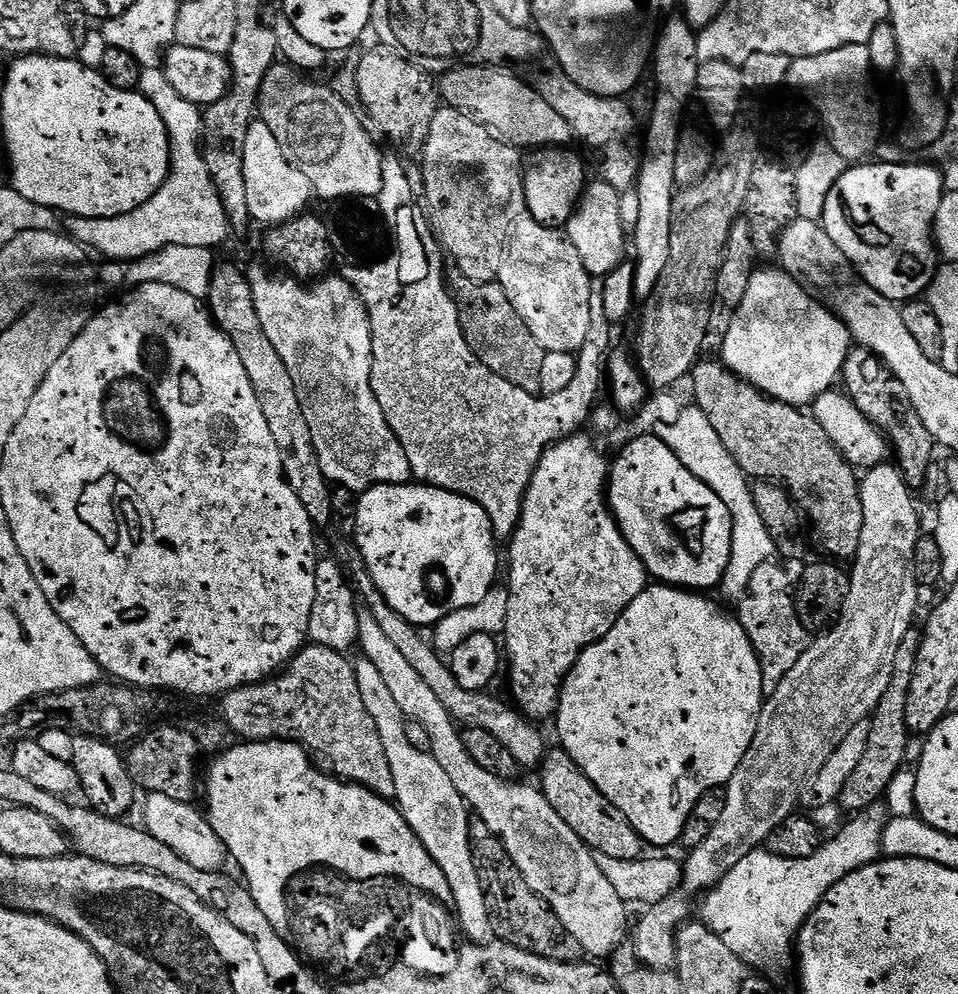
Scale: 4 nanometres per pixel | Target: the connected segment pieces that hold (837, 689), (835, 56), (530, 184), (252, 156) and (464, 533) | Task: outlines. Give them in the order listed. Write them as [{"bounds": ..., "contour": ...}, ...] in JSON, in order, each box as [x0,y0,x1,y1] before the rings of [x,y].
[{"bounds":[632,462,922,972],"contour":[[[885,462],[879,464],[876,468],[867,469],[866,475],[860,480],[860,497],[862,498],[862,518],[864,525],[862,526],[862,542],[858,546],[858,554],[854,558],[854,563],[850,568],[850,594],[846,594],[846,602],[844,609],[840,615],[840,619],[832,625],[831,629],[809,643],[806,654],[802,654],[802,658],[798,658],[797,664],[790,669],[790,674],[786,674],[786,678],[782,678],[782,682],[778,682],[778,690],[774,690],[774,694],[766,697],[760,717],[758,718],[758,726],[754,734],[754,742],[750,742],[750,750],[746,750],[746,754],[742,758],[742,762],[738,766],[738,770],[734,770],[734,774],[728,780],[726,791],[723,793],[724,809],[722,810],[722,818],[718,818],[718,822],[714,826],[714,830],[710,830],[710,834],[706,834],[706,842],[702,842],[698,847],[691,849],[687,853],[688,861],[685,859],[682,864],[682,879],[679,890],[671,892],[666,898],[662,898],[662,902],[657,904],[649,904],[643,909],[644,917],[640,921],[635,921],[634,933],[632,940],[636,950],[636,957],[647,966],[654,970],[662,970],[663,972],[673,971],[676,967],[676,936],[680,933],[680,929],[689,923],[691,914],[694,912],[694,904],[692,908],[692,896],[699,897],[701,894],[707,893],[715,888],[718,882],[722,882],[722,878],[726,878],[726,874],[730,874],[730,870],[734,870],[734,866],[738,866],[738,862],[742,862],[742,858],[746,858],[746,854],[757,851],[771,836],[771,832],[783,825],[783,823],[793,816],[797,811],[796,807],[801,807],[804,799],[804,790],[808,787],[808,783],[816,777],[818,770],[822,770],[822,766],[826,766],[826,762],[830,762],[830,754],[834,754],[834,750],[838,750],[838,746],[842,746],[842,738],[846,738],[846,734],[850,734],[850,730],[854,730],[854,726],[858,722],[869,719],[872,711],[878,706],[878,702],[882,702],[882,694],[886,694],[886,686],[890,686],[890,678],[894,674],[894,657],[898,654],[898,646],[902,642],[902,638],[906,638],[906,634],[914,626],[912,620],[916,616],[916,603],[922,595],[921,589],[916,582],[914,574],[914,550],[918,546],[922,535],[920,529],[920,516],[916,513],[916,504],[912,501],[914,496],[913,489],[909,488],[904,480],[904,476],[900,473],[899,467],[895,463]]]},{"bounds":[786,44,878,162],"contour":[[[851,44],[842,46],[838,50],[830,50],[826,54],[814,54],[813,56],[795,57],[790,66],[790,74],[786,81],[787,87],[793,88],[796,92],[805,92],[813,96],[815,107],[826,125],[826,136],[834,150],[842,154],[845,162],[860,162],[865,159],[868,151],[875,149],[878,144],[876,140],[876,116],[878,120],[878,104],[872,101],[872,92],[868,89],[868,72],[871,73],[870,50],[867,44]]]},{"bounds":[522,146,586,229],"contour":[[[549,146],[531,153],[527,157],[526,167],[522,172],[524,190],[522,204],[526,207],[527,215],[534,217],[542,226],[547,228],[563,229],[568,219],[576,212],[576,206],[580,203],[580,197],[584,195],[586,179],[584,180],[585,161],[568,152],[564,146]]]},{"bounds":[242,119,314,226],"contour":[[[253,119],[250,130],[246,130],[246,154],[242,154],[242,166],[246,170],[246,203],[255,223],[263,226],[284,224],[293,216],[301,215],[307,209],[304,207],[314,200],[310,178],[282,154],[278,138],[274,138],[270,126],[266,126],[262,119]]]},{"bounds":[354,482,497,626],"contour":[[[419,482],[376,484],[359,493],[354,524],[354,543],[366,562],[366,570],[370,570],[370,578],[374,578],[374,586],[382,590],[388,605],[412,624],[434,626],[444,616],[440,612],[440,604],[428,604],[428,596],[424,596],[424,568],[428,568],[428,564],[444,564],[444,568],[448,568],[448,576],[452,576],[452,584],[456,584],[456,588],[452,588],[452,604],[474,606],[474,602],[480,601],[497,583],[496,533],[492,531],[486,510],[470,498]]]}]

